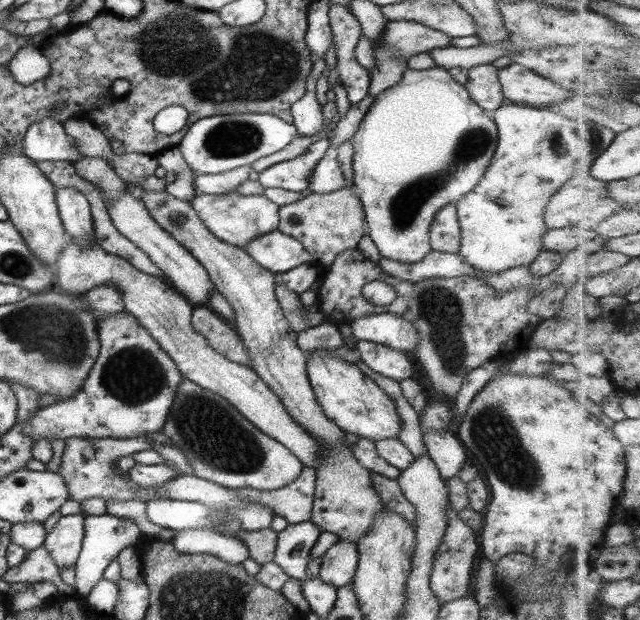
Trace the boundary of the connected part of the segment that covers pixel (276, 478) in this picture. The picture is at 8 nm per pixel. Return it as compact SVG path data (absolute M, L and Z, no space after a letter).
M186 378L176 387L176 395L160 431L172 440L173 446L190 464L194 475L232 490L244 486L254 490L278 490L296 479L303 469L302 463L282 444L252 426L228 401Z

